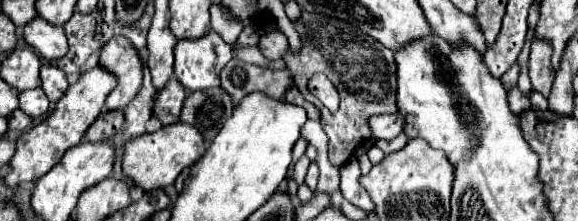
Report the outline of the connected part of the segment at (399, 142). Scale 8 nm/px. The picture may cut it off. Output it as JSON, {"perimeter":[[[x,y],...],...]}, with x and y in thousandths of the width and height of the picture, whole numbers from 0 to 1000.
{"perimeter":[[[690,611],[690,620],[673,629],[673,638],[670,638],[670,629],[656,629],[656,638],[652,638],[652,665],[659,665],[659,674],[663,674],[663,692],[670,701],[670,692],[680,692],[680,683],[697,674],[704,638],[708,638],[708,629],[704,629],[704,611]]]}

